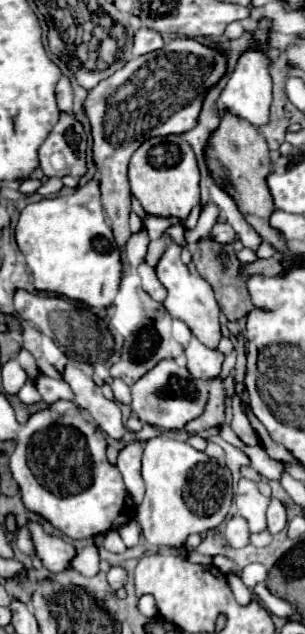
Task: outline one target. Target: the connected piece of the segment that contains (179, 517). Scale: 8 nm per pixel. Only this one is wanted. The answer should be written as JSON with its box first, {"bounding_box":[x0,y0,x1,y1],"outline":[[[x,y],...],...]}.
{"bounding_box":[136,437,232,547],"outline":[[[152,437],[144,445],[142,477],[146,483],[144,501],[138,505],[136,521],[142,527],[142,535],[152,545],[184,547],[184,541],[192,533],[204,533],[218,527],[230,509],[232,501],[232,475],[228,467],[218,465],[204,451],[192,445],[168,437]]]}

